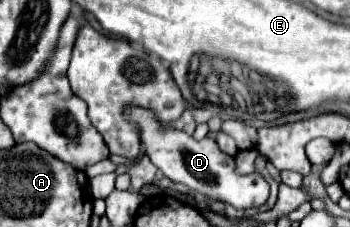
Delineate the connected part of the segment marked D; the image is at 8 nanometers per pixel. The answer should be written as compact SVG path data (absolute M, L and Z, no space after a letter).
M126 106L122 114L124 114L124 118L128 122L136 124L138 134L140 134L140 142L142 142L142 148L144 148L144 154L172 182L184 184L186 188L190 188L196 194L202 194L208 200L228 202L228 204L236 206L238 210L248 208L248 206L260 206L260 204L264 204L268 200L268 194L270 194L268 182L260 174L256 174L256 172L246 174L246 176L238 176L234 172L234 158L224 154L218 148L214 138L206 136L204 140L196 142L186 132L182 132L178 128L172 128L170 124L162 124L150 108Z

